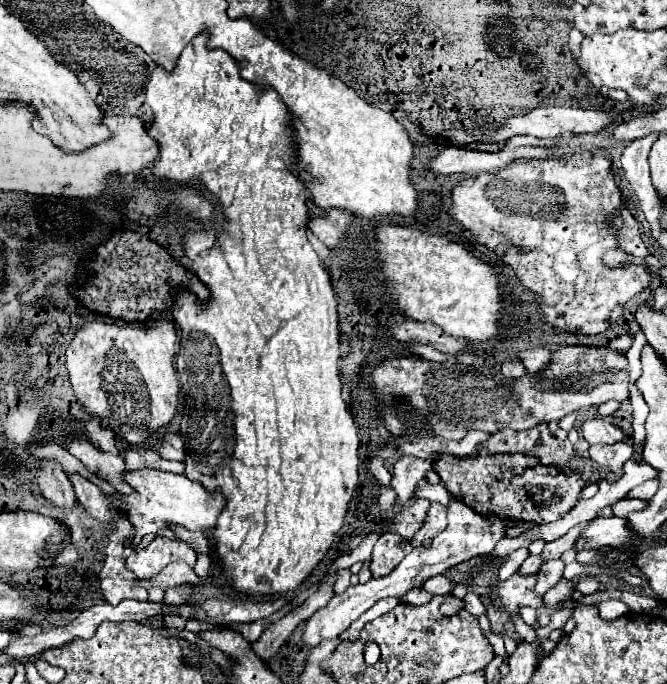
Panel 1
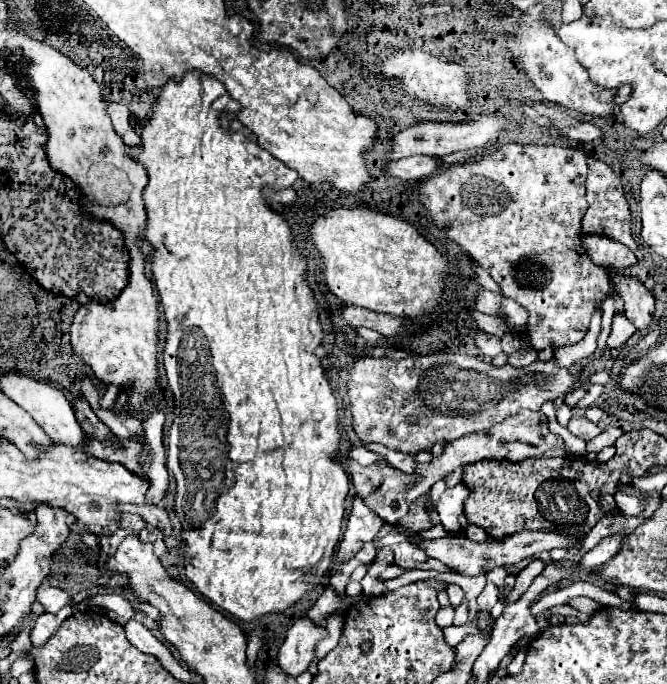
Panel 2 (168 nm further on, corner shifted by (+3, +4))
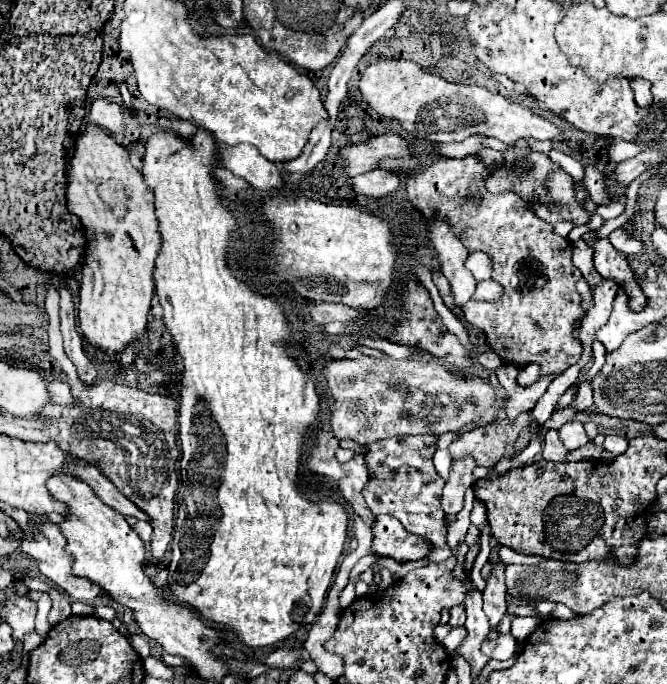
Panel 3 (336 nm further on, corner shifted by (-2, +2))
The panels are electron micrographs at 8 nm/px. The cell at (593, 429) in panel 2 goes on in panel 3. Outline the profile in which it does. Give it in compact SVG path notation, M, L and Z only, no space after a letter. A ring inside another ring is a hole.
M576 420L566 422L558 430L558 436L560 436L560 440L562 440L566 450L576 450L576 448L580 448L580 446L584 446L588 442L588 436L584 432L584 424L576 422Z

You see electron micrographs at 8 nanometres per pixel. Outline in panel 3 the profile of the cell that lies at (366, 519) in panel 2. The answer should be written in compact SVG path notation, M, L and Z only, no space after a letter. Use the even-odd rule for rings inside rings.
M356 452L352 460L342 464L344 476L338 482L338 488L346 502L362 516L362 520L372 526L374 524L374 514L368 510L364 498L362 498L362 488L368 484L368 470L364 464L364 454Z

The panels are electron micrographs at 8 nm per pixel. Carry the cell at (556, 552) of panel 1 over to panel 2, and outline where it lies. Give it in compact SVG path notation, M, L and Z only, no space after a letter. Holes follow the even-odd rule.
M533 558L521 572L519 572L519 576L517 576L517 584L515 584L515 588L509 592L509 596L507 596L507 600L509 602L515 602L517 598L519 598L519 594L523 592L523 590L527 590L529 588L529 584L531 584L531 580L535 578L535 576L539 576L541 572L543 572L543 568L545 568L545 560L539 560L539 558Z

